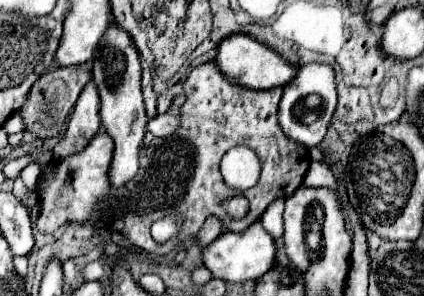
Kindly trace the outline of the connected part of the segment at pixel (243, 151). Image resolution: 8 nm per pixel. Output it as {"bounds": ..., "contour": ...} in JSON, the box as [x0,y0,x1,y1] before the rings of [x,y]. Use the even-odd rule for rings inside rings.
{"bounds":[222,145,260,191],"contour":[[[248,145],[234,147],[222,159],[222,177],[226,184],[239,191],[256,185],[260,179],[260,159]]]}

